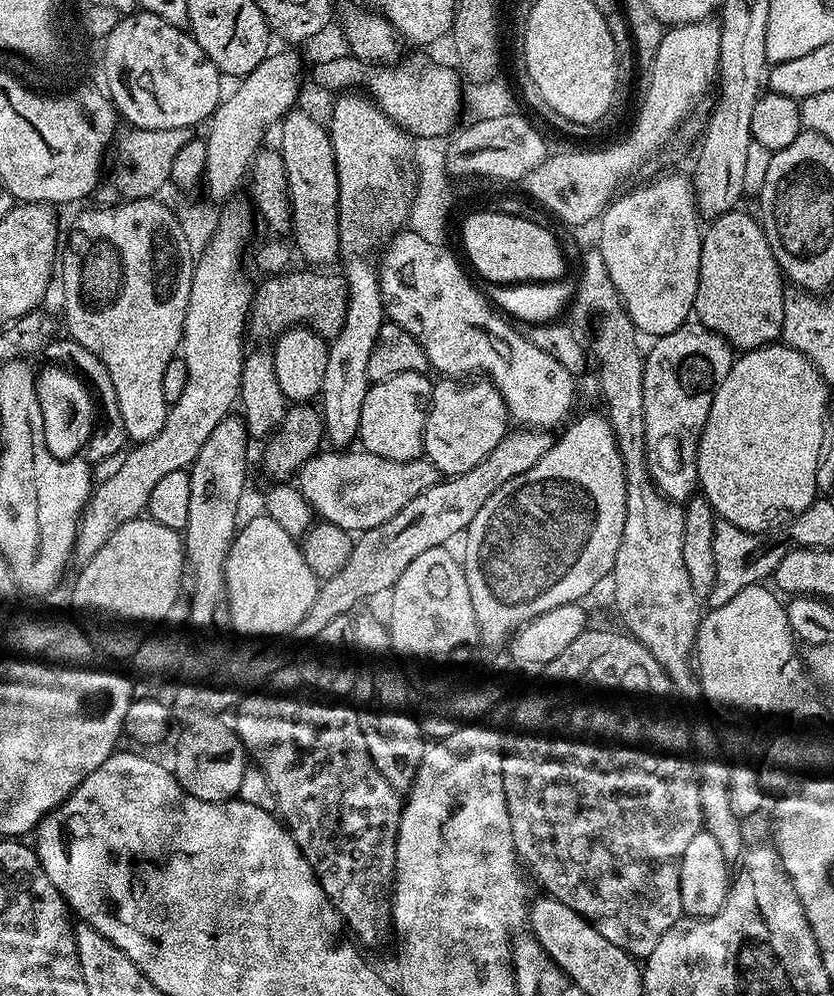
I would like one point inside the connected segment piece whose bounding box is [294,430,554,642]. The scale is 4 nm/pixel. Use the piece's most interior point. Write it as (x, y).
(379, 555)

